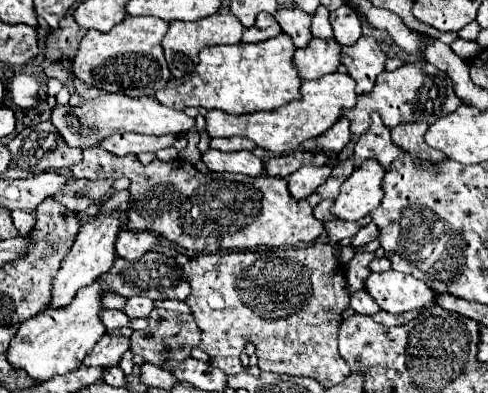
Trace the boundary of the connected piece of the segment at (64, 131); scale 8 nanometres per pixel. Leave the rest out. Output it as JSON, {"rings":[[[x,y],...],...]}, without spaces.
{"rings":[[[104,93],[98,95],[92,101],[86,101],[78,107],[54,107],[52,111],[52,125],[58,129],[58,133],[66,139],[70,147],[94,147],[98,145],[98,139],[104,139],[106,135],[114,133],[142,133],[142,135],[178,135],[186,133],[194,127],[194,119],[188,117],[184,111],[162,107],[154,97],[138,97],[132,99],[122,93]]]}

